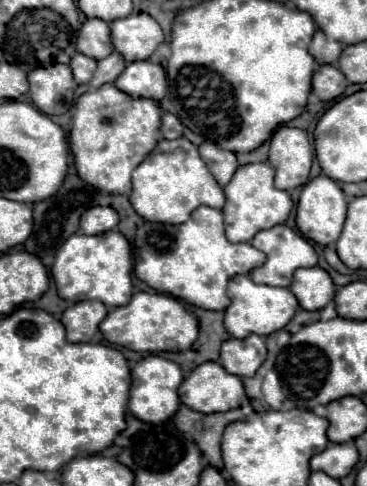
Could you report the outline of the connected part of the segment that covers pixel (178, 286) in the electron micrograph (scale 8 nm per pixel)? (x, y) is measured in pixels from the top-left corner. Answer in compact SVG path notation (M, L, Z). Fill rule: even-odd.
M199 206L181 226L143 222L133 240L135 276L157 292L171 294L191 306L225 310L229 306L227 282L235 274L249 274L265 262L265 254L249 242L233 244L225 238L221 210Z

